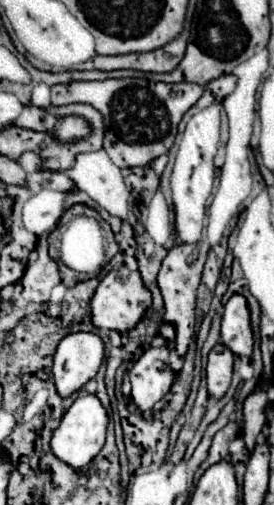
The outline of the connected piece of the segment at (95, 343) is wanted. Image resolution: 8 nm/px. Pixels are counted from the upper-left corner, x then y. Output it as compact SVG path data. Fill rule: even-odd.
M75 332L63 338L53 360L57 392L71 396L89 382L103 362L103 340L93 332Z

